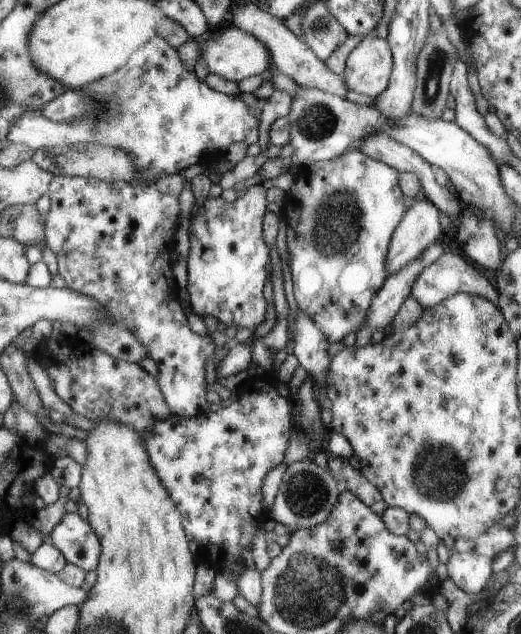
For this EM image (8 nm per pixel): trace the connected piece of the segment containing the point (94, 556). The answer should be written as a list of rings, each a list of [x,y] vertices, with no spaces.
[[[67,513],[63,521],[55,527],[53,534],[50,536],[54,545],[65,555],[68,564],[74,564],[85,571],[97,570],[102,557],[102,542],[98,534],[95,533],[93,526],[88,519],[83,519],[79,513]]]

